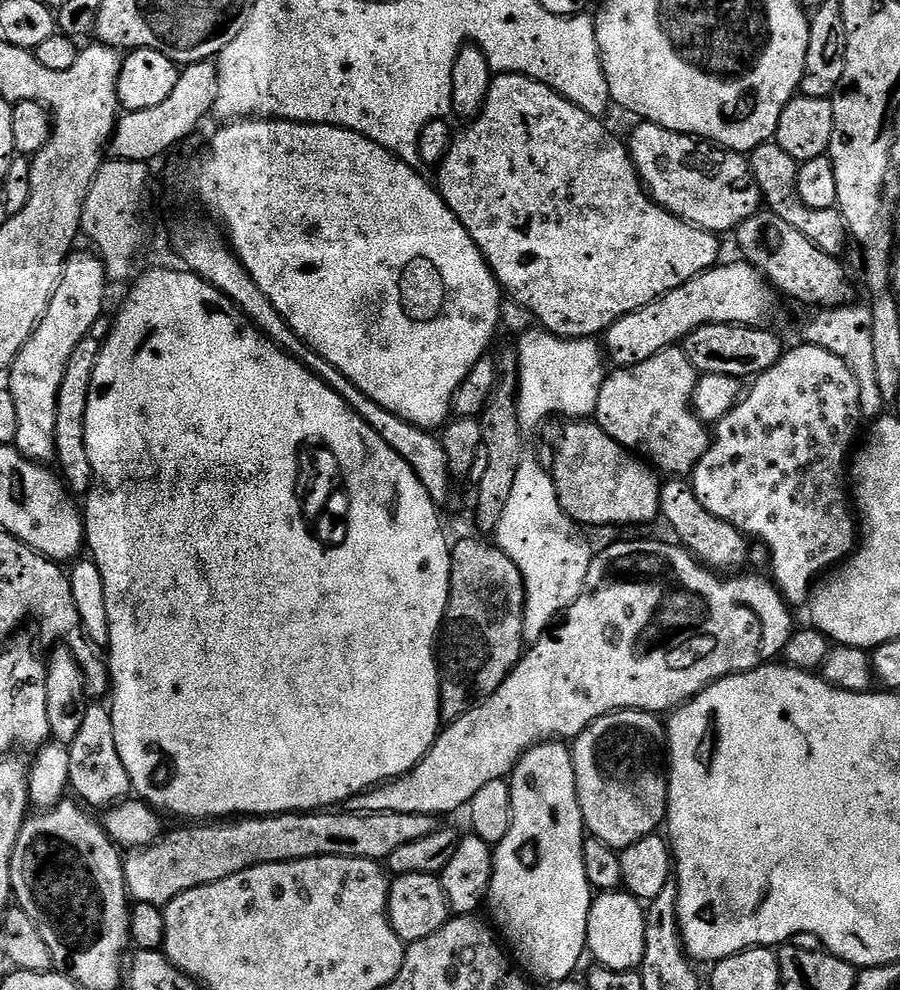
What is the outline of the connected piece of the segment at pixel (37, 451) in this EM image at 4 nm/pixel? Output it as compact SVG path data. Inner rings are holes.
M73 251L60 275L58 286L50 298L50 306L46 306L46 314L40 316L36 328L28 341L18 350L12 367L6 373L6 387L10 398L14 398L14 411L18 413L18 434L14 447L28 460L37 462L55 461L56 443L54 442L54 422L58 412L58 390L62 386L62 378L66 374L66 362L70 362L70 354L74 354L74 346L82 342L82 338L93 331L96 319L104 312L104 287L110 281L103 268L103 262L95 251Z

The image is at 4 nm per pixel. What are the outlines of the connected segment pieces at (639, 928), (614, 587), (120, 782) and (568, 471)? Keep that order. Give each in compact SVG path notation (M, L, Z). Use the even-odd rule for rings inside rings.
M623 890L599 893L593 899L588 915L588 947L601 968L631 972L639 969L646 950L645 905Z
M620 540L617 544L612 544L609 548L604 548L595 553L590 562L590 570L586 574L584 588L578 594L578 598L568 609L550 625L542 634L538 643L531 645L516 663L515 668L508 673L502 686L493 692L491 696L481 699L479 703L468 709L466 714L462 714L456 720L451 721L436 737L430 750L409 770L405 776L398 776L394 780L388 780L384 784L377 784L374 788L369 788L367 792L362 792L358 796L351 796L346 801L347 811L382 814L426 814L443 818L447 812L456 812L463 809L486 786L486 782L505 779L515 768L525 752L541 742L568 742L580 736L586 726L590 726L598 718L602 718L608 712L619 712L621 708L636 708L639 712L651 712L653 714L664 714L669 710L675 710L687 700L697 696L703 688L716 683L724 676L732 676L736 672L749 672L775 661L781 655L790 642L794 625L792 625L792 612L784 595L779 588L767 575L764 576L740 576L744 574L717 574L713 569L704 567L687 548L679 543L671 542L667 544L664 540Z
M92 702L85 707L82 726L79 727L74 742L68 745L70 754L68 783L71 791L73 793L76 791L75 795L89 809L107 810L120 801L129 799L132 783L130 774L126 774L126 766L122 766L122 757L118 754L118 742L114 742L114 722L111 711L100 704L103 703Z
M576 418L571 422L564 422L560 429L556 432L556 449L552 452L552 464L550 463L550 471L552 479L556 481L556 493L561 502L569 502L568 500L588 500L588 524L592 528L608 528L611 524L648 524L652 519L660 516L660 485L661 477L641 457L636 453L628 451L618 442L614 442L614 438L610 438L610 434L606 434L606 430L602 430L600 425L588 418Z

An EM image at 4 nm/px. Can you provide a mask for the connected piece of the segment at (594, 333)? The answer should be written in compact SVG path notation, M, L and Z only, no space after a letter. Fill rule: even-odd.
M506 72L493 75L492 85L486 94L484 111L467 125L461 136L452 140L444 161L440 164L440 184L438 191L446 206L456 215L458 222L466 226L466 230L474 238L484 261L496 276L496 283L505 293L508 292L528 312L536 315L541 329L562 336L565 340L583 340L596 338L607 333L609 326L618 322L626 314L642 310L642 306L650 306L660 296L670 290L678 290L690 278L708 272L717 267L720 256L721 237L705 228L686 223L682 218L670 214L665 208L652 201L636 172L636 163L632 161L629 145L612 137L610 129L604 125L603 119L586 114L574 102L570 102L562 94L555 92L550 86L538 82L529 76Z

